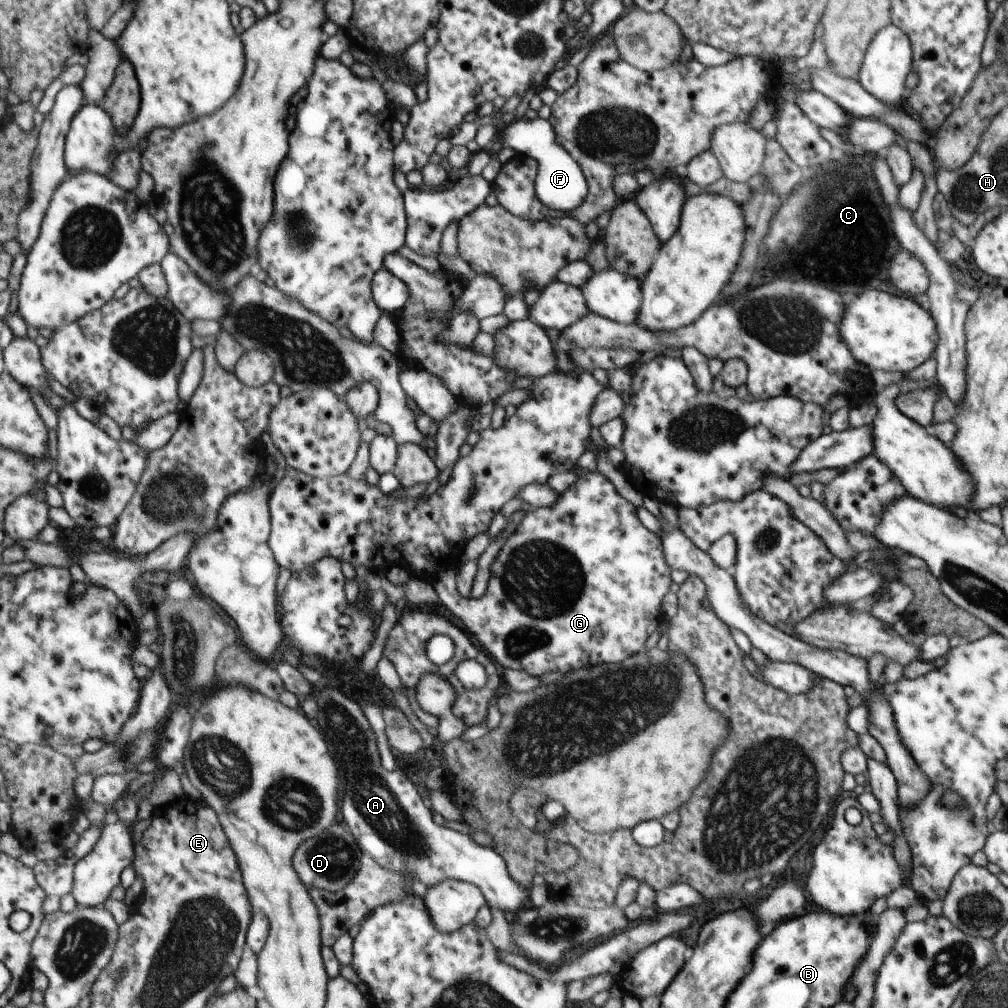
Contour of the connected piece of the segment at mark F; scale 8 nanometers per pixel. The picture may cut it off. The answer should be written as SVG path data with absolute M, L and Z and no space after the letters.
M523 118L507 125L503 134L497 133L501 147L512 148L525 157L534 158L538 166L538 180L535 196L547 208L559 214L569 215L586 197L588 188L580 166L571 158L571 155L556 141L556 134L548 120L529 120Z

